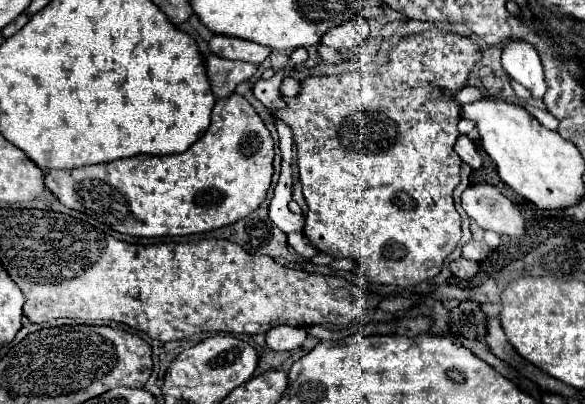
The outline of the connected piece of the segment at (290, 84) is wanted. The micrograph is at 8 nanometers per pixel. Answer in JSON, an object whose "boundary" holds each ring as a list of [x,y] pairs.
{"boundary":[[[291,77],[283,79],[283,83],[281,83],[281,93],[283,93],[285,97],[295,97],[295,95],[299,95],[299,91],[301,91],[301,83],[299,83],[297,79],[291,79]]]}

